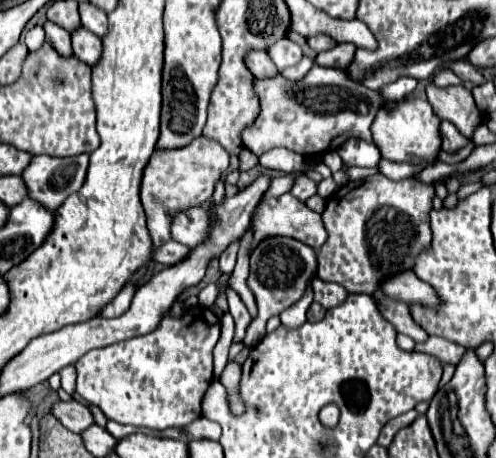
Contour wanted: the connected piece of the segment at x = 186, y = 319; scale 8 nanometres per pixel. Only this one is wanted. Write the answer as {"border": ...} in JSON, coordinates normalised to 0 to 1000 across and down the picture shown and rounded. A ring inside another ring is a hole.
{"border":[[[397,666],[381,670],[365,692],[337,679],[317,718],[325,723],[308,727],[321,731],[288,731],[212,762],[188,762],[151,793],[151,854],[183,884],[196,884],[216,915],[296,937],[341,937],[373,932],[405,910],[405,871],[429,823],[429,758],[446,718],[442,692],[425,675]]]}

